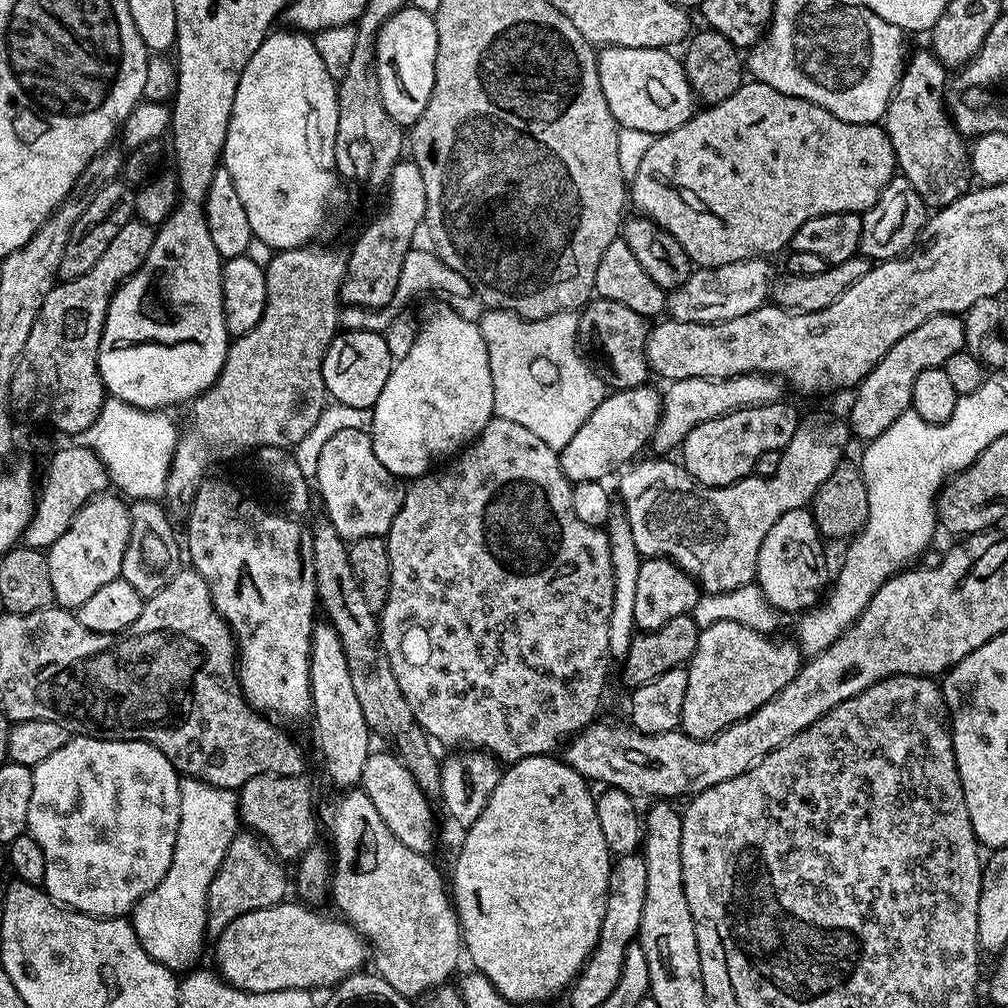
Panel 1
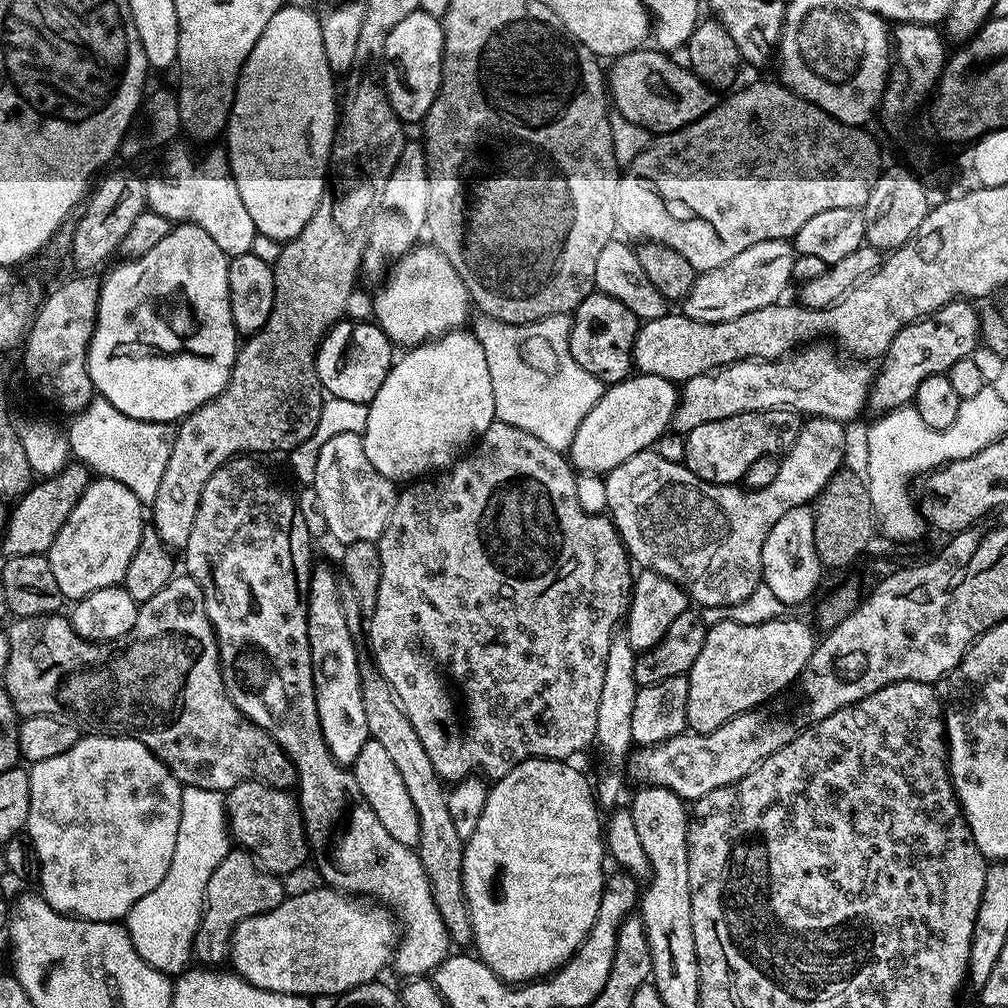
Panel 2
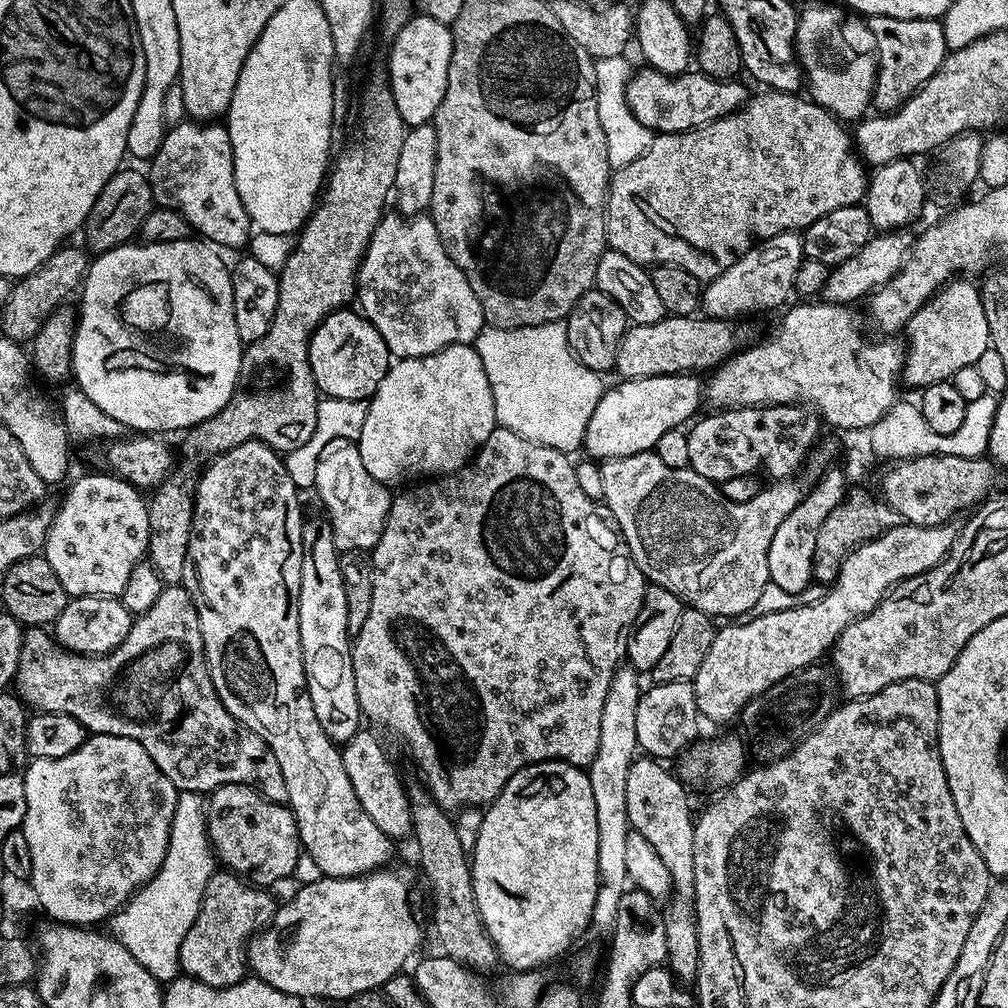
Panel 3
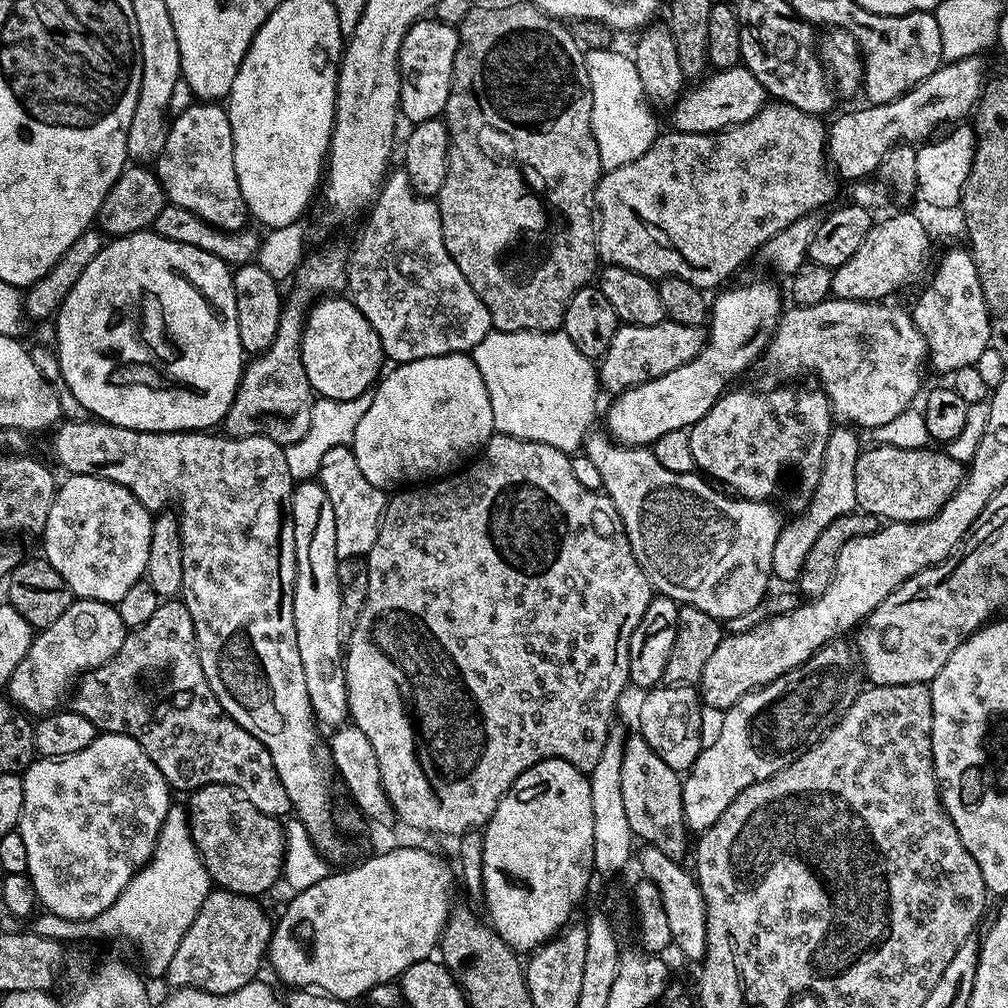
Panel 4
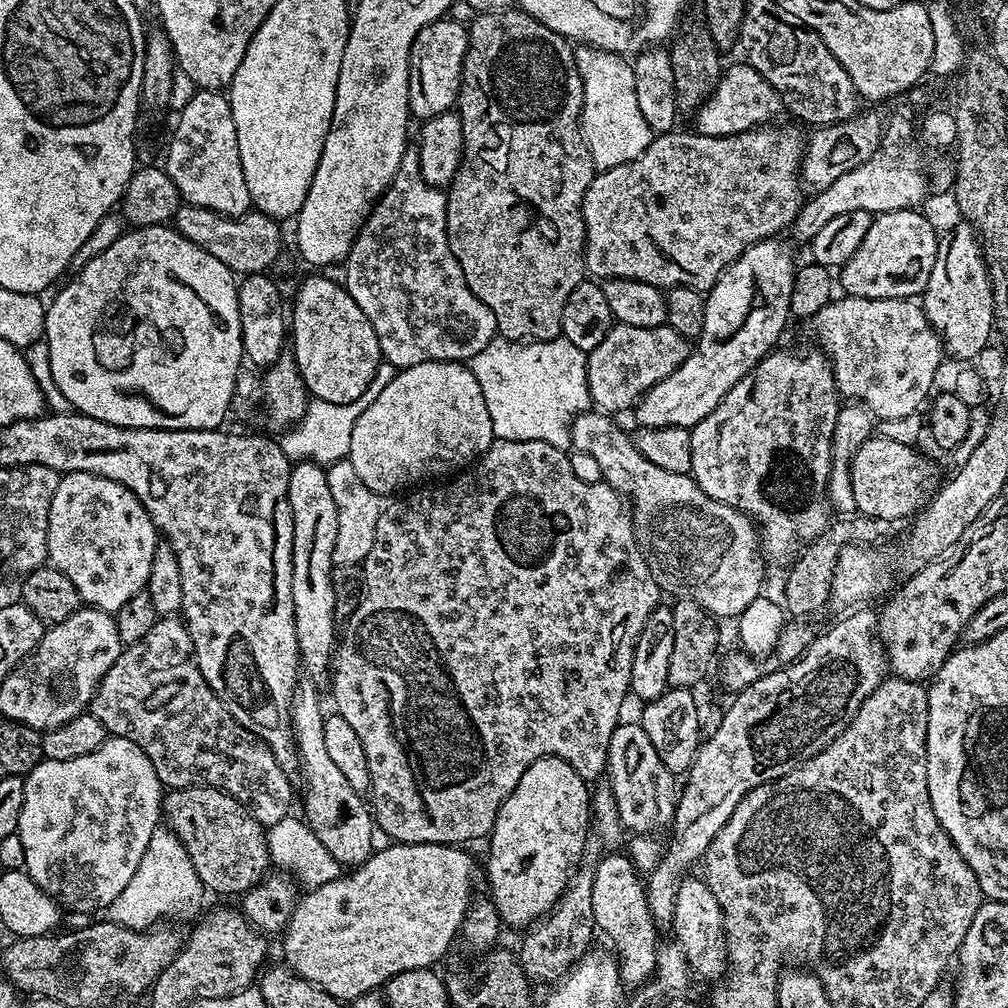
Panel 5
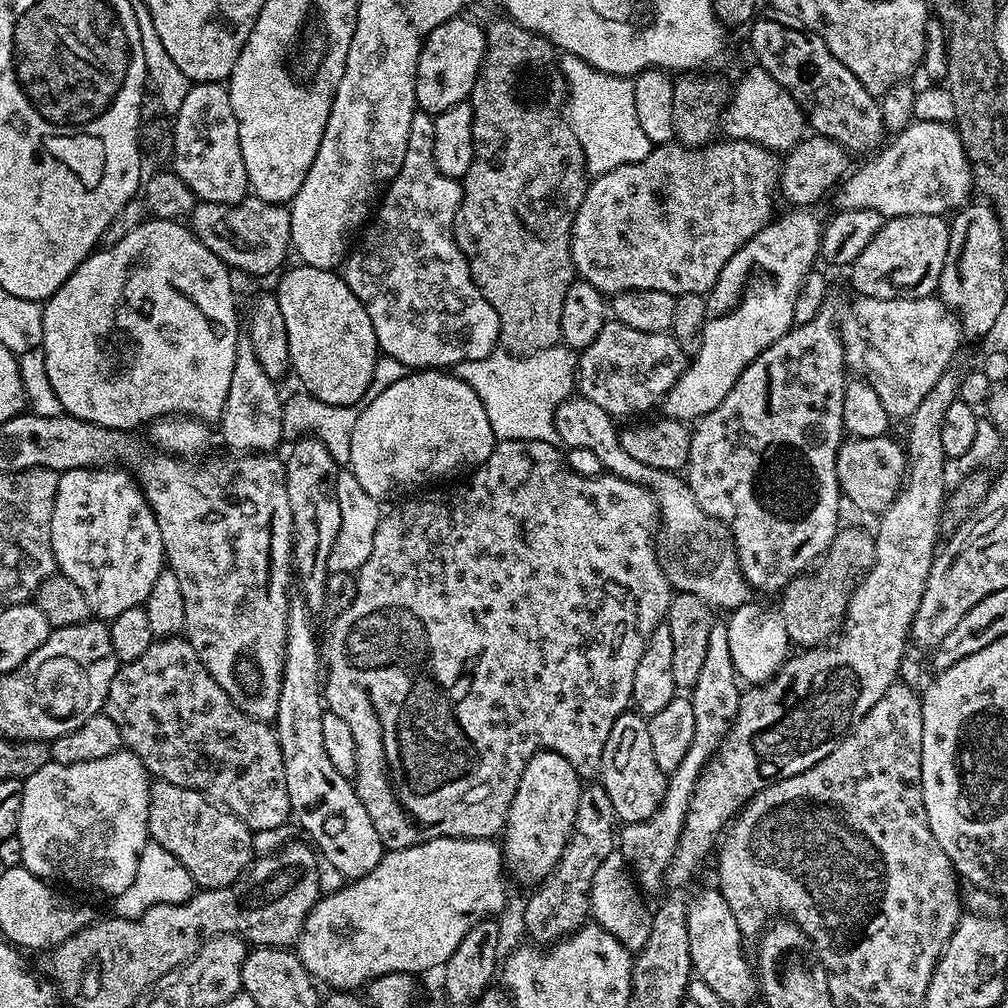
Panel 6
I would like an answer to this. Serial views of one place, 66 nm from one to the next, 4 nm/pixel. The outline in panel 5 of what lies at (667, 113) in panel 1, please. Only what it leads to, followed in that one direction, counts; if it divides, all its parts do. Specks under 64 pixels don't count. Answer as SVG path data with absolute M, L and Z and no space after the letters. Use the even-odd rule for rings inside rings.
M739 63L723 69L718 86L694 113L694 128L701 136L733 136L749 132L752 128L771 125L775 121L772 119L782 112L780 96L774 86L770 86L770 82L766 82L766 78L748 63Z

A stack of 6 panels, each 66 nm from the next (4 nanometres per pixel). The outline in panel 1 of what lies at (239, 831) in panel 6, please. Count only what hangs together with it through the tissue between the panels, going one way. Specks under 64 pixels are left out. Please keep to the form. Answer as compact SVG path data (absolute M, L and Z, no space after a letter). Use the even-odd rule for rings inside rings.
M258 774L250 778L238 789L238 820L244 823L245 829L259 836L261 841L270 849L273 856L281 861L299 861L316 843L316 808L312 805L312 784L307 775L299 776L270 776Z

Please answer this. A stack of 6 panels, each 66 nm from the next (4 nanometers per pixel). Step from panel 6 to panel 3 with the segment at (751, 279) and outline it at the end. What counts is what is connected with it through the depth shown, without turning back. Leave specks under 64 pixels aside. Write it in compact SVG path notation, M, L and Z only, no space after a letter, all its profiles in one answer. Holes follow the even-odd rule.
M696 374L651 376L633 380L621 379L620 384L613 388L611 385L598 406L594 406L594 414L590 414L590 426L586 426L583 451L588 451L585 453L597 462L653 451L662 434L687 425L701 411L700 379Z

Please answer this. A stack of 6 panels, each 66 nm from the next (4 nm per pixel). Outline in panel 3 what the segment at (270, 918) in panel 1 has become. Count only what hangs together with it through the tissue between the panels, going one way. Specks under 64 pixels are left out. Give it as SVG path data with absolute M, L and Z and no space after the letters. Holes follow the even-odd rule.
M377 870L367 872L365 876L351 876L350 878L338 878L337 876L321 876L320 879L309 884L301 883L296 893L288 901L281 903L276 909L276 916L272 923L263 932L257 932L248 942L246 949L248 953L247 967L251 975L274 986L274 990L282 990L291 996L309 998L308 996L321 996L324 1000L340 1000L346 1002L351 996L357 996L363 992L375 992L383 989L384 983L390 977L396 975L405 967L404 963L416 952L420 944L420 924L412 920L412 904L408 901L408 884L396 872L389 870Z

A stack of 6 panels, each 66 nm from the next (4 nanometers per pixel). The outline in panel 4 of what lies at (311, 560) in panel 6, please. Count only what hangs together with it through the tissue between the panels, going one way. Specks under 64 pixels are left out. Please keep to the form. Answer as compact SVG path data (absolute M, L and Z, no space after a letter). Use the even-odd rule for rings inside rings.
M315 479L297 483L292 489L292 521L294 522L294 542L296 543L296 577L294 578L294 630L298 634L298 654L302 658L302 674L306 674L306 694L310 698L312 714L321 725L329 724L329 729L335 730L349 719L348 695L346 694L346 678L344 677L344 649L346 647L345 622L342 619L342 598L338 590L338 560L336 558L336 543L338 533L334 526L334 506L330 506L330 498L326 490Z

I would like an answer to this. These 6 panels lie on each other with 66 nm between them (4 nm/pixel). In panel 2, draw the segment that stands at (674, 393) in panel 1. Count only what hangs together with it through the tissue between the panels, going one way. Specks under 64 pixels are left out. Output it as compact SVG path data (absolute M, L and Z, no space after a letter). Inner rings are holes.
M812 342L799 350L793 350L779 360L739 360L728 364L725 368L713 368L706 374L698 374L694 378L683 381L679 389L680 403L676 405L676 413L671 427L677 433L687 434L694 426L702 426L711 420L734 418L734 414L750 414L766 410L782 410L803 414L811 418L834 418L841 422L849 422L861 411L865 411L868 403L868 392L872 389L874 372L865 361L859 358L849 358L841 354L828 342Z

